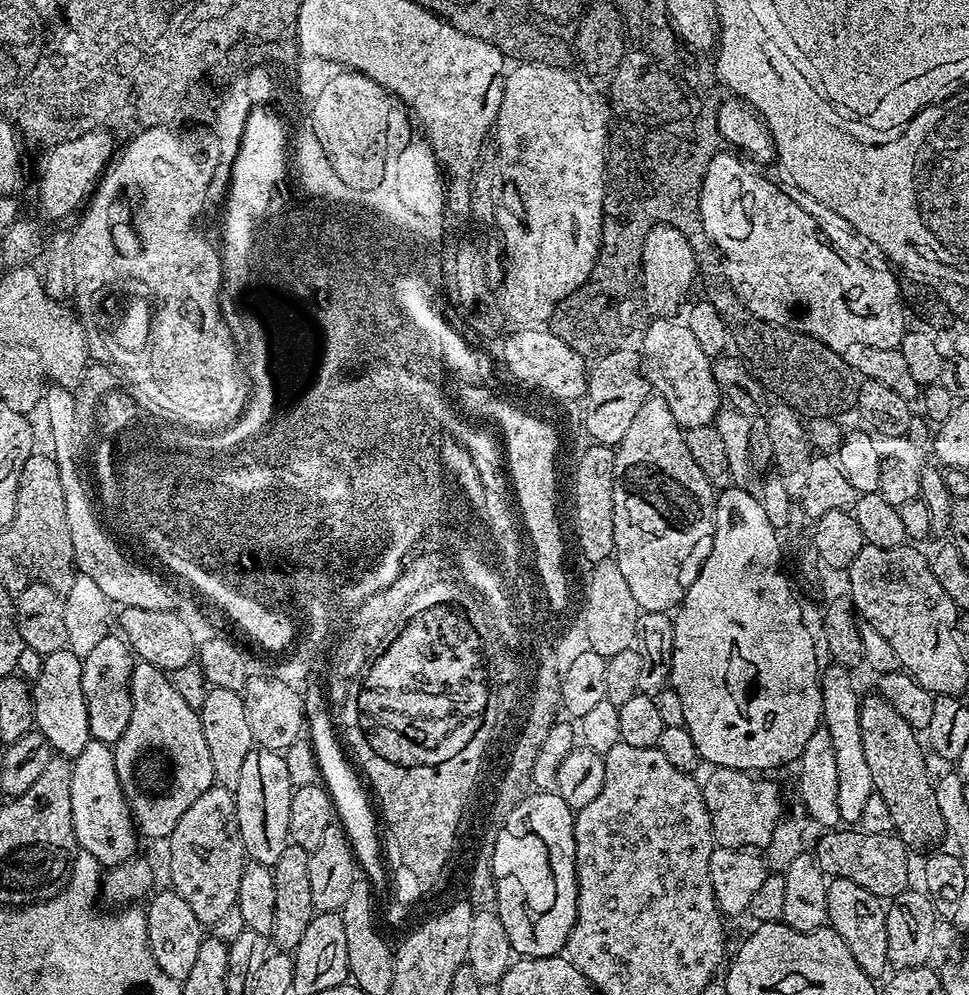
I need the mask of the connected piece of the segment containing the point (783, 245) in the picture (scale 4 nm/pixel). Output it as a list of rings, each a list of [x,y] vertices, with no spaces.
[[[726,152],[712,159],[702,182],[702,226],[711,247],[724,255],[728,263],[726,275],[732,289],[740,295],[740,301],[757,320],[816,336],[841,354],[847,353],[847,348],[899,348],[906,331],[906,309],[904,297],[900,295],[900,280],[880,268],[872,269],[860,260],[843,260],[820,237],[815,218],[795,200],[797,197],[787,196],[760,172],[763,171],[741,157]]]

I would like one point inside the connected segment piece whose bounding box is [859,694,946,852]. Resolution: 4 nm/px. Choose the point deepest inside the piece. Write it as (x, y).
(898, 767)

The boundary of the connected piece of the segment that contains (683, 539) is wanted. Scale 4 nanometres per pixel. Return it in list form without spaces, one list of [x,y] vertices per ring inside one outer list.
[[[652,394],[648,401],[632,413],[626,434],[615,449],[614,462],[614,559],[619,579],[630,586],[634,602],[641,612],[671,613],[684,599],[685,585],[680,582],[684,559],[702,541],[711,537],[716,526],[716,497],[710,481],[698,462],[686,450],[685,429],[674,422],[670,406],[662,397]]]

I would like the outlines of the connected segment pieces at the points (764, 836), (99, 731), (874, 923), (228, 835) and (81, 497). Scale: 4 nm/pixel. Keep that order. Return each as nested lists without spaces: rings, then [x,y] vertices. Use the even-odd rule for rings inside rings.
[[[713,767],[711,771],[708,777],[703,777],[702,787],[713,841],[722,848],[763,849],[786,811],[779,786],[772,780],[760,780],[764,778],[737,768]]]
[[[109,634],[102,638],[102,642],[97,642],[94,650],[90,650],[90,654],[86,654],[82,659],[82,694],[90,720],[90,734],[94,740],[114,746],[118,738],[122,738],[122,730],[126,730],[130,722],[130,678],[134,667],[134,653],[123,635]]]
[[[839,878],[829,879],[828,924],[838,934],[838,938],[846,942],[846,950],[854,954],[854,962],[858,962],[858,966],[862,966],[865,974],[873,978],[883,977],[890,968],[886,950],[885,911],[885,901],[879,896],[870,894],[870,890],[858,886],[858,882]]]
[[[213,786],[201,794],[190,805],[190,810],[178,818],[178,826],[166,837],[168,844],[168,876],[172,879],[171,887],[182,898],[186,898],[190,910],[199,918],[205,926],[215,926],[218,918],[226,915],[226,910],[236,907],[238,898],[238,882],[242,882],[242,870],[246,863],[246,853],[242,834],[238,826],[238,814],[236,813],[236,794],[233,789]]]
[[[52,386],[45,391],[42,401],[42,412],[48,415],[48,424],[52,427],[52,436],[56,439],[55,451],[58,453],[60,462],[60,477],[64,497],[66,498],[66,524],[70,526],[70,542],[74,546],[74,558],[79,575],[91,578],[95,584],[106,594],[106,598],[112,601],[113,605],[121,609],[137,608],[138,610],[169,610],[173,607],[173,589],[165,591],[160,581],[153,579],[147,572],[141,572],[135,568],[124,556],[120,555],[116,539],[111,531],[108,532],[100,525],[101,517],[98,515],[97,505],[93,497],[88,497],[84,489],[85,477],[77,465],[77,452],[79,444],[72,437],[82,427],[80,410],[82,404],[76,400],[76,393],[70,388]]]

